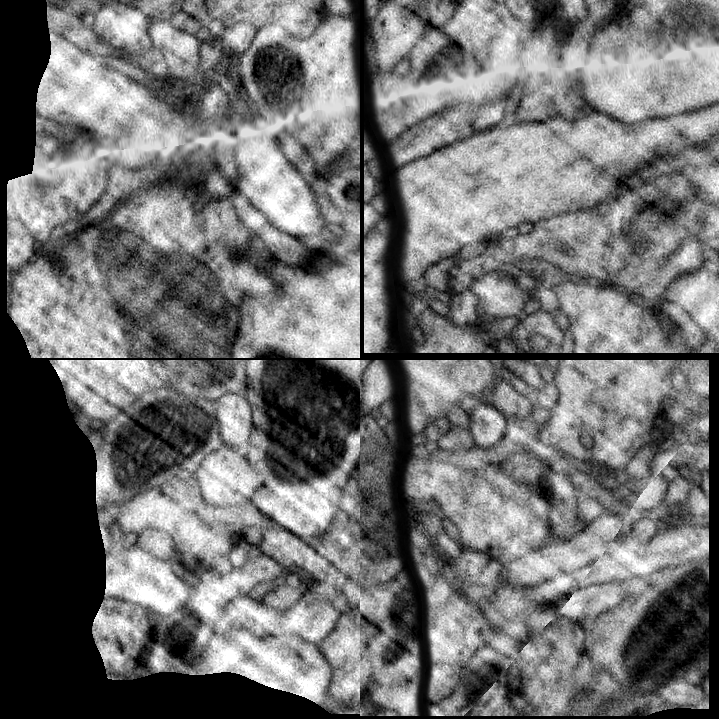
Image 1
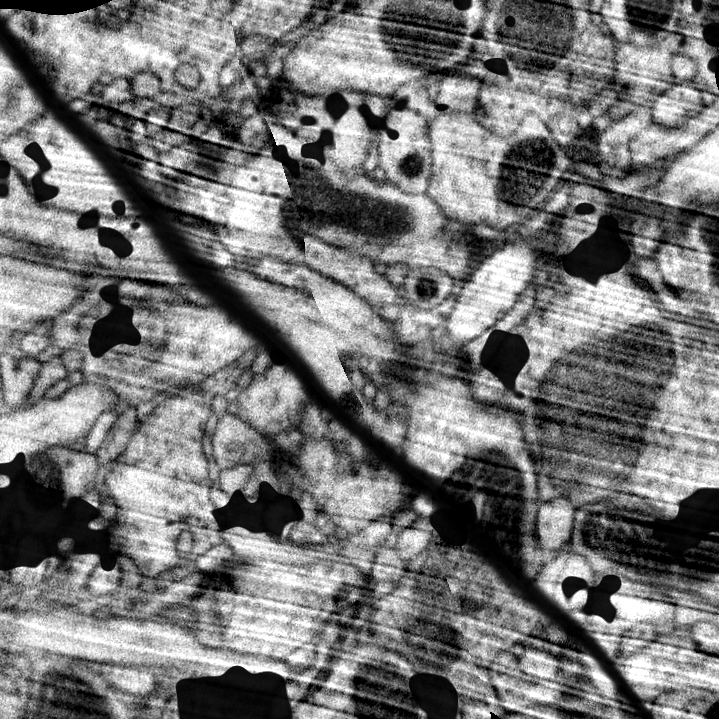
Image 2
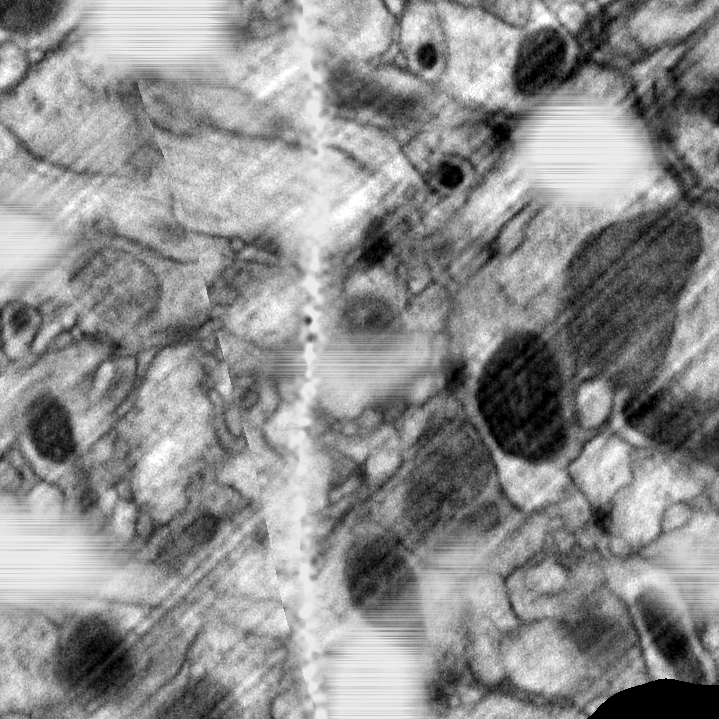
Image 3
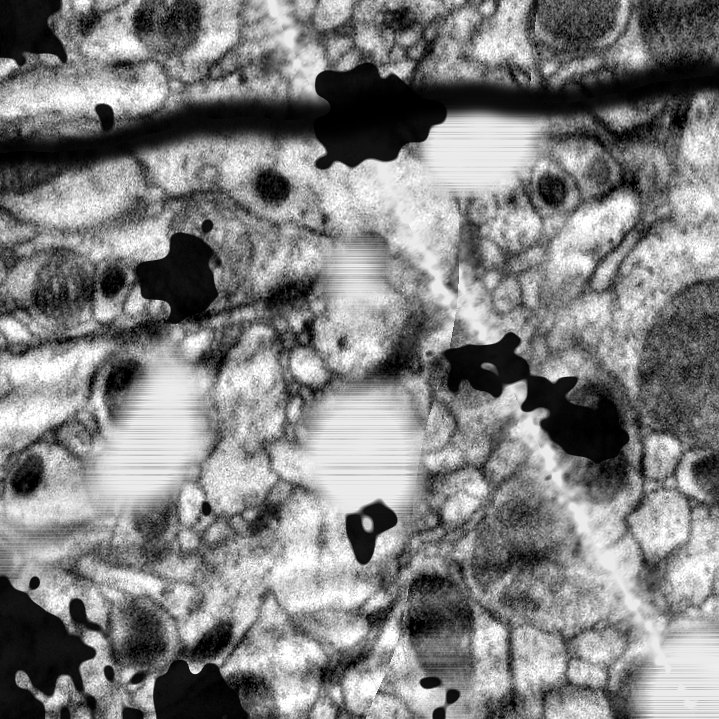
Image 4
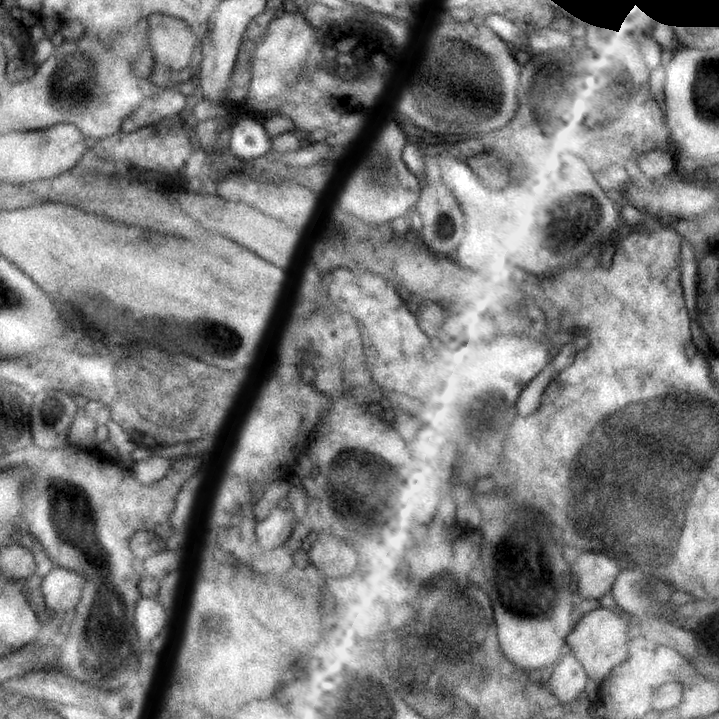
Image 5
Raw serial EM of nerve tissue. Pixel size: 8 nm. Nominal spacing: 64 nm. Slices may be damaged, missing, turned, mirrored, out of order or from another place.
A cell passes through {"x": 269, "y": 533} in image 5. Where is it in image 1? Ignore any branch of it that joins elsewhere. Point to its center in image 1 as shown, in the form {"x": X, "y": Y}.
{"x": 485, "y": 425}

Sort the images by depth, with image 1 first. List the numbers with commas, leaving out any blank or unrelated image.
1, 2, 3, 4, 5

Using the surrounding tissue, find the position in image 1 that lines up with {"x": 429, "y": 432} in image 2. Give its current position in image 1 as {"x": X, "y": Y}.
{"x": 351, "y": 331}

